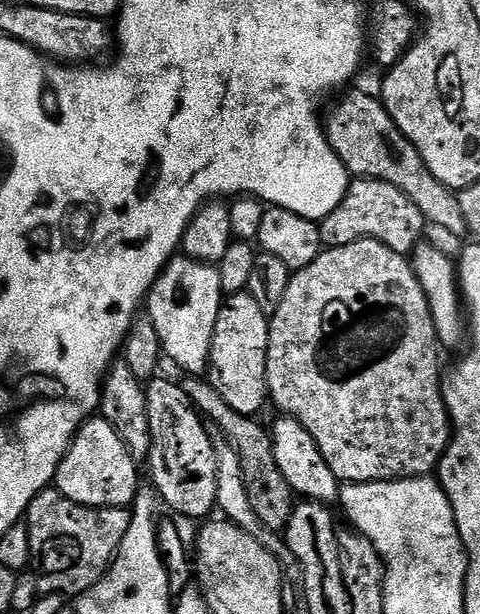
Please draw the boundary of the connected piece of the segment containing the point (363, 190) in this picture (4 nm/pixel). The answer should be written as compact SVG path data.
M354 178L345 191L343 201L325 219L320 220L321 246L328 249L351 245L360 239L374 239L390 247L395 253L412 256L426 238L427 224L423 213L407 197L407 193L378 179Z

